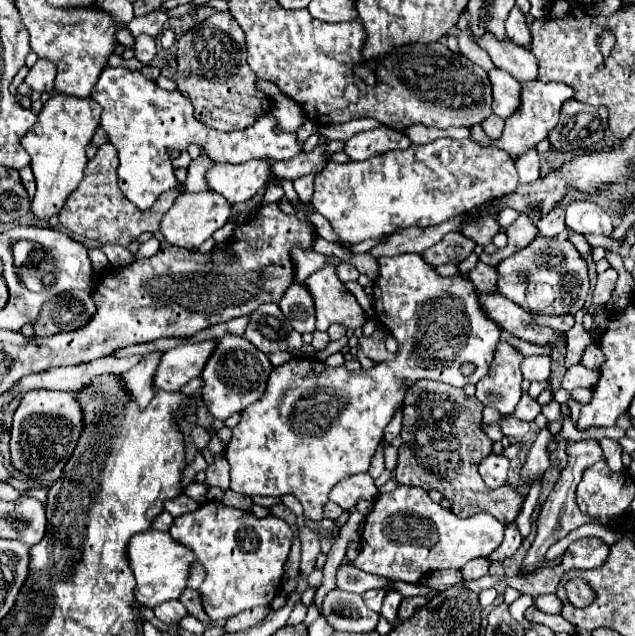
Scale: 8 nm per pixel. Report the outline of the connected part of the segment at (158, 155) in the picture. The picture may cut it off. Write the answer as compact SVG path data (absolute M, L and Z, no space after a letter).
M104 68L92 90L92 100L102 106L100 126L108 132L110 142L118 148L120 190L140 210L148 210L162 192L176 188L178 183L174 176L172 156L186 150L192 142L204 146L214 162L228 164L240 164L250 158L290 160L304 152L304 142L298 140L296 132L276 132L276 118L272 114L260 116L260 120L248 126L248 130L240 130L240 136L228 136L228 132L214 130L194 116L192 100L180 90L162 90L138 70Z

